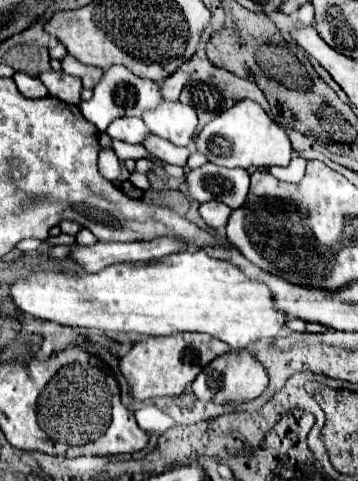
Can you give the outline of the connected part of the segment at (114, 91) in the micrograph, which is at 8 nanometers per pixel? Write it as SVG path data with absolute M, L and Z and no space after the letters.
M112 65L104 71L100 83L94 87L94 95L90 101L80 101L80 111L82 115L94 123L98 127L98 131L104 131L114 119L124 117L124 115L132 115L132 117L142 117L144 109L156 107L164 101L162 97L162 87L160 83L154 83L152 79L142 79L138 75L134 75L130 69L122 67L122 65Z

